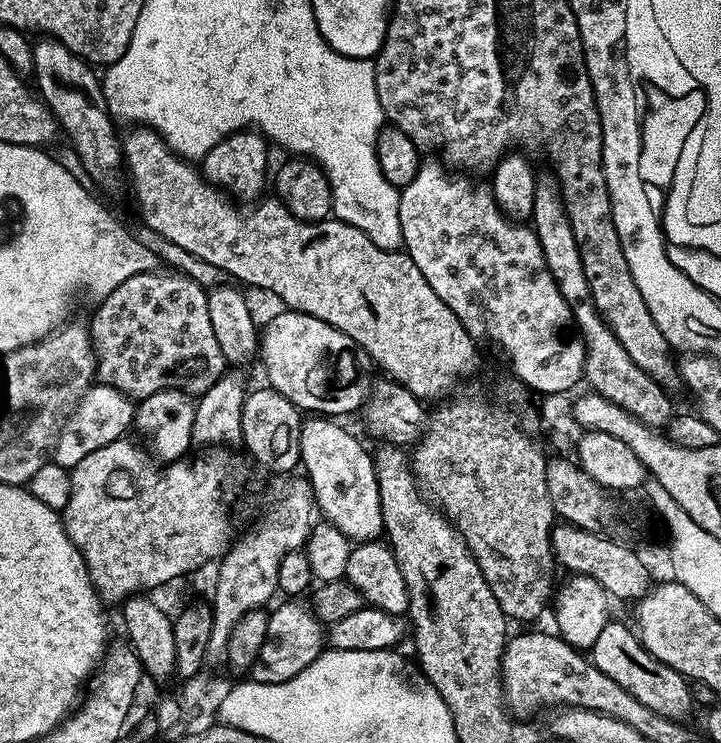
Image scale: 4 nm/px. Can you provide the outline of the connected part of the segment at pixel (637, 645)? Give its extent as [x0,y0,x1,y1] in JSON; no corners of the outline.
[590,622,692,722]

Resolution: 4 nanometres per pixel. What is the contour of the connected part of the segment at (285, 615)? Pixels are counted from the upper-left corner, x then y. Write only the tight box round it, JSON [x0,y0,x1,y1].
[250,598,326,684]

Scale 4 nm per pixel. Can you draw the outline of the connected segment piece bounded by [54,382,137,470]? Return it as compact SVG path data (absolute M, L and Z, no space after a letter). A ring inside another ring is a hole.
M93 383L84 393L84 397L72 409L72 415L64 421L60 435L54 445L54 460L69 470L78 466L86 454L94 454L94 450L102 450L102 446L110 446L110 442L121 439L129 427L133 427L137 405L131 396L111 388L109 384Z

